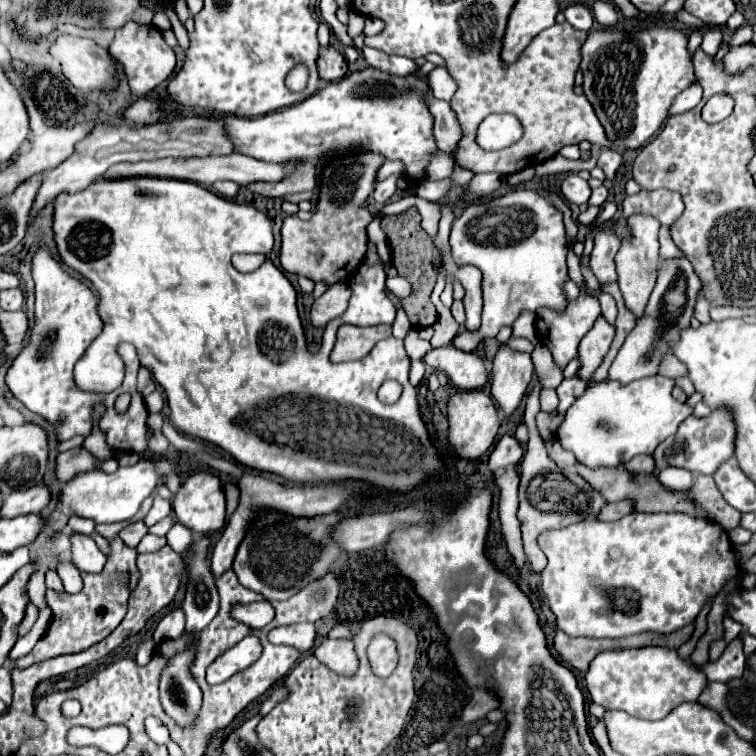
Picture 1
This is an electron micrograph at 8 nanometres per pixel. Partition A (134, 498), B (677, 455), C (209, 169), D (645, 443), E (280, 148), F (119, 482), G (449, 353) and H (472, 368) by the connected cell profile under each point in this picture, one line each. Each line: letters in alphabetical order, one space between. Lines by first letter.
A F
B
C
D
E
G H

